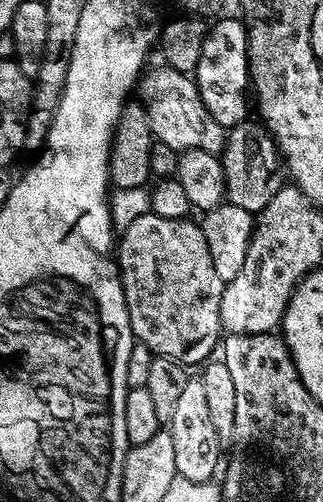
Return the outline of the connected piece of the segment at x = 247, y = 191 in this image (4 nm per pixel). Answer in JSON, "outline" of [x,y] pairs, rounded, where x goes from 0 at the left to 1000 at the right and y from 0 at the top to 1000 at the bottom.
{"outline":[[[777,241],[737,253],[718,253],[700,263],[697,283],[684,303],[684,339],[690,345],[690,376],[700,402],[734,408],[746,416],[799,424],[833,408],[833,400],[864,378],[867,359],[789,357],[789,333],[820,347],[839,349],[858,333],[858,295],[851,279],[827,267],[811,251],[786,253]]]}

